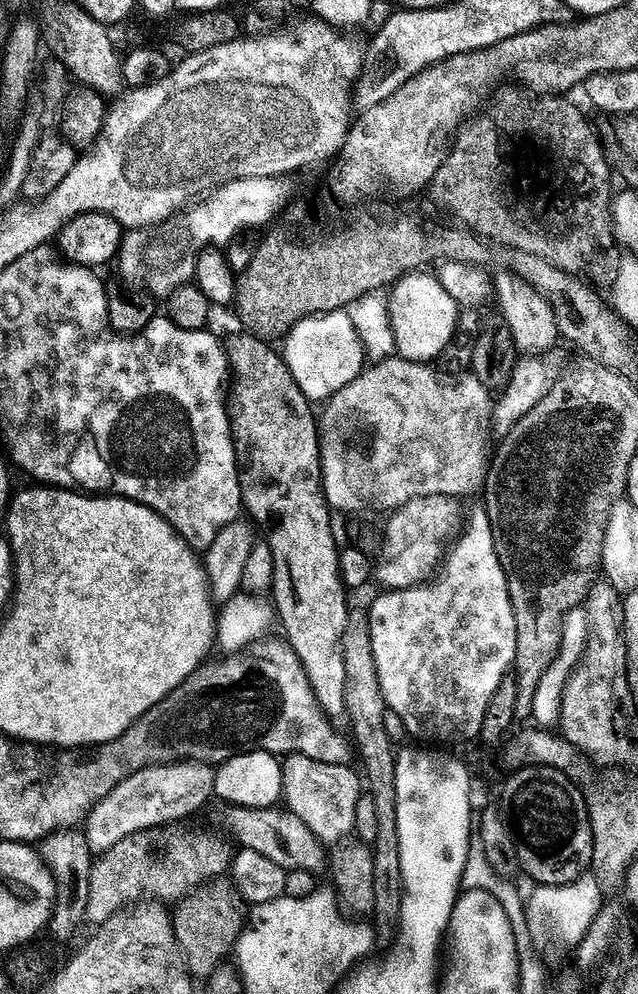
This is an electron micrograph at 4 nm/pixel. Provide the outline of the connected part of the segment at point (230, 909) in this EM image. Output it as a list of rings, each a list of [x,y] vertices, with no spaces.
[[[217,878],[201,884],[199,888],[193,888],[175,905],[172,917],[174,934],[191,977],[207,978],[233,955],[245,919],[245,901],[235,883],[228,878]]]

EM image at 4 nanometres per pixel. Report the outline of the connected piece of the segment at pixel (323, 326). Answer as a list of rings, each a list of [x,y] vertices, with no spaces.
[[[343,313],[325,314],[309,321],[307,324],[301,324],[294,327],[282,342],[283,367],[293,379],[295,387],[300,388],[304,397],[312,402],[327,401],[337,392],[335,385],[314,384],[307,376],[307,366],[314,370],[317,366],[328,367],[330,375],[340,376],[339,383],[346,386],[354,381],[365,369],[364,350],[360,344],[361,337],[358,331],[349,323],[349,319]]]

